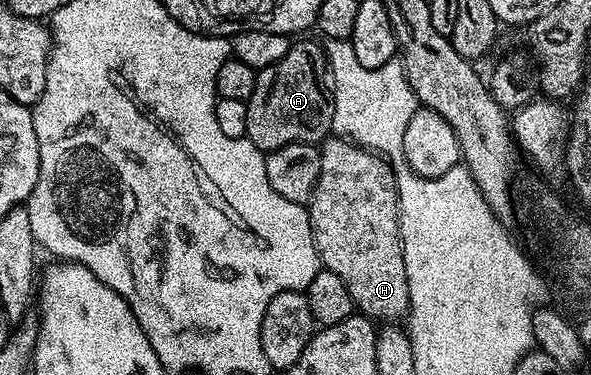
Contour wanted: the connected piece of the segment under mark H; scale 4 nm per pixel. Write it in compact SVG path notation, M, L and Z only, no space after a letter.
M336 135L330 136L328 139L320 142L321 150L321 166L319 167L319 179L313 188L313 195L307 202L309 211L309 222L313 228L313 244L317 248L317 254L321 256L322 266L331 271L335 271L335 275L339 275L339 279L343 279L343 283L347 283L347 287L351 291L351 299L354 306L364 316L372 319L377 323L397 323L409 312L409 288L407 287L407 271L403 263L403 247L401 246L401 228L399 227L399 207L397 206L397 177L393 173L393 167L386 158L380 153L373 152L372 149L365 149L361 145L356 145L353 141L347 141L344 137Z

